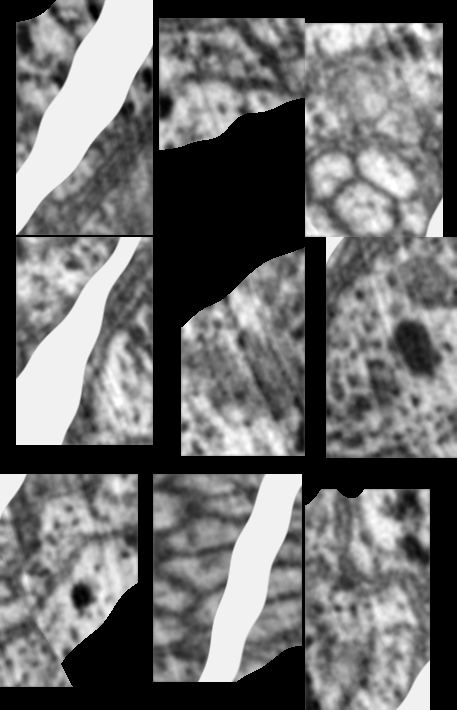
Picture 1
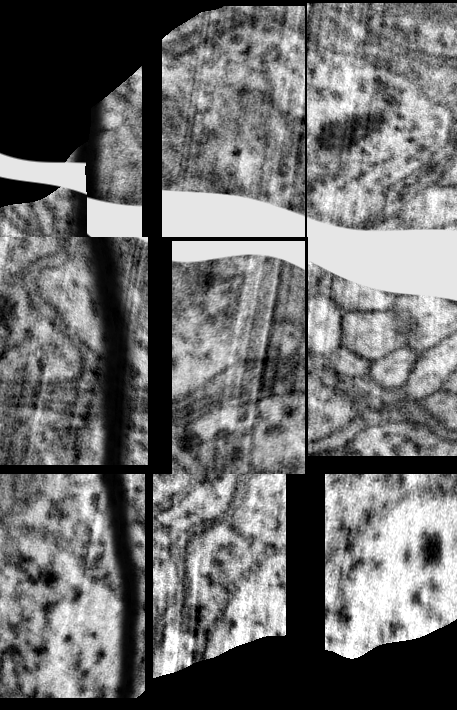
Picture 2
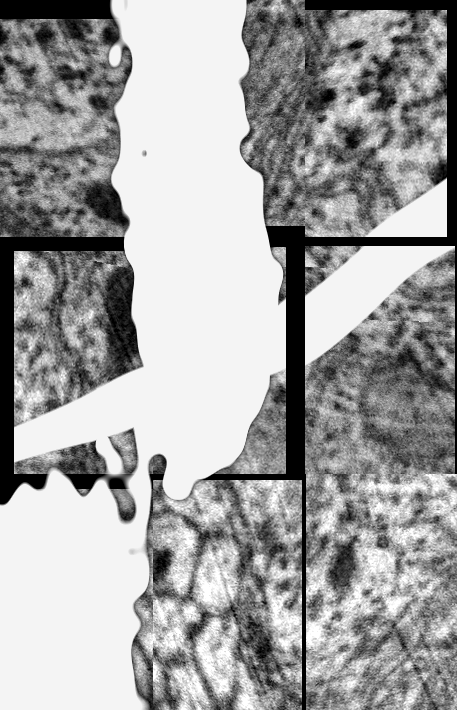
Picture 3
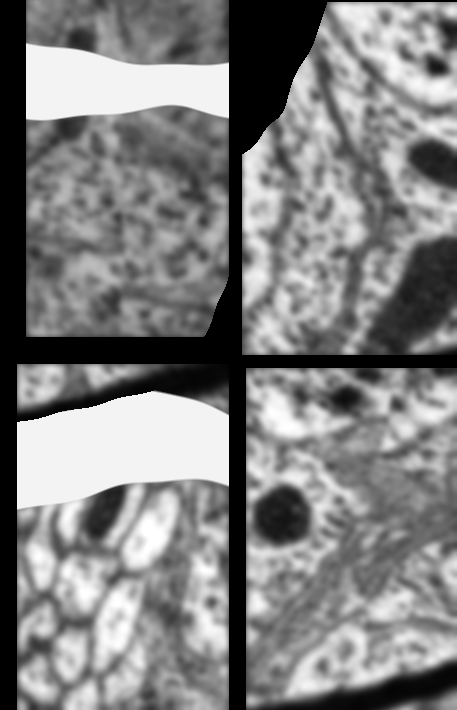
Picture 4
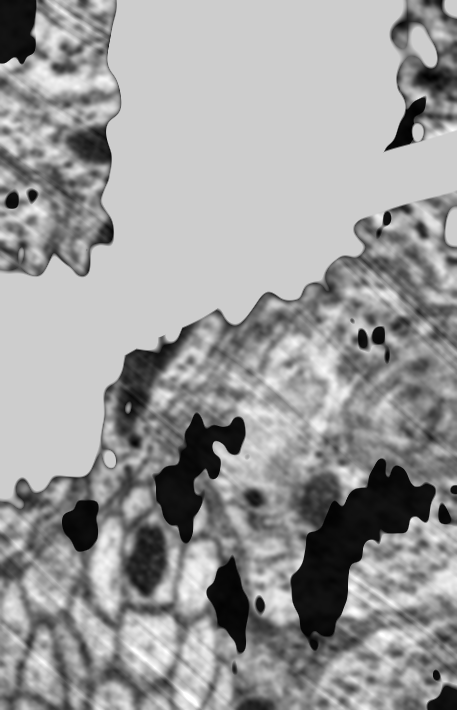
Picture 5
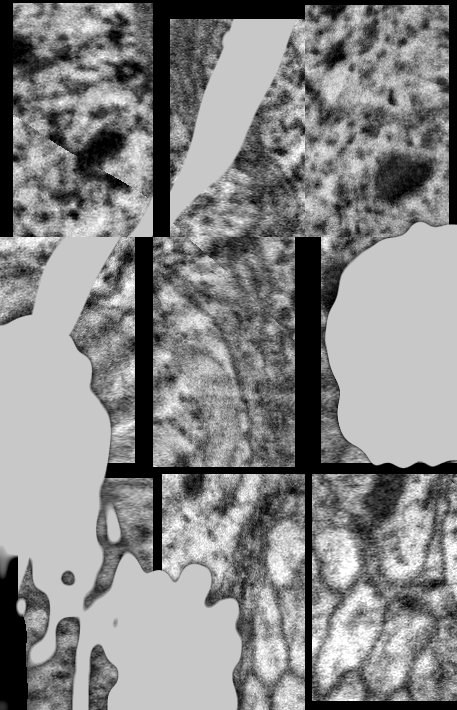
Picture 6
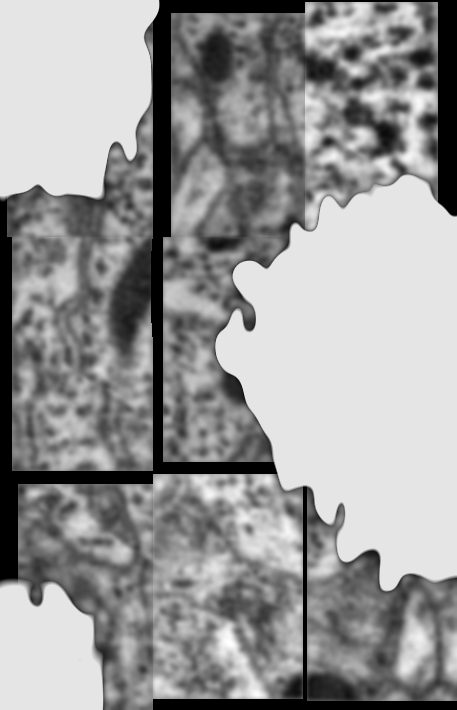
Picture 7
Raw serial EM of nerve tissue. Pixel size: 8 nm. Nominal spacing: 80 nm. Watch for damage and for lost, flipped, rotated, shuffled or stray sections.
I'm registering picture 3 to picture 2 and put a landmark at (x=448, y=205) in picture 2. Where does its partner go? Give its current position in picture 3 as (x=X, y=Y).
(x=216, y=632)

